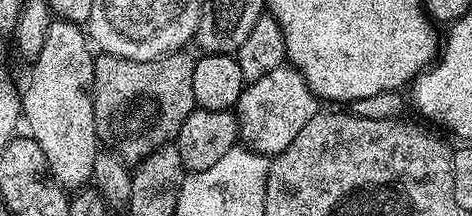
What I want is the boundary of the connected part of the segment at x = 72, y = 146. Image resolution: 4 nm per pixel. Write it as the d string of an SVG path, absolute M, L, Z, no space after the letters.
M54 18L51 29L47 33L47 41L43 41L43 49L32 60L33 77L20 96L24 126L29 126L28 134L43 149L43 157L47 157L47 165L58 183L66 189L80 189L92 180L95 169L95 157L99 150L99 136L93 112L93 60L94 52L89 52L90 40L86 32L70 19Z

